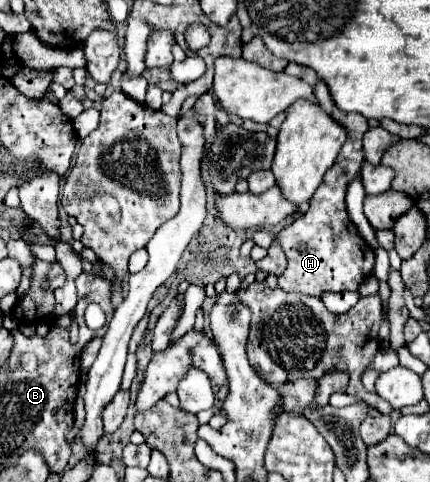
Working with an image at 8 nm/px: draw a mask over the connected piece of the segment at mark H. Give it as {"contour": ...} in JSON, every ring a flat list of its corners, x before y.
{"contour":[[316,81,314,95,336,121,346,125,348,139,336,163,326,171,320,189,314,193,308,213,304,213,278,233,278,241,288,257,288,267,278,277,278,287,286,291,298,291,320,297,324,291,344,291,344,289,356,291,358,285,364,279,368,279,374,271,374,249,360,237,358,229,354,227,354,223,346,213,346,201,344,201,348,183,358,175,364,163,362,135,368,131,368,121,358,113,340,111,328,93,328,87,322,81]]}

